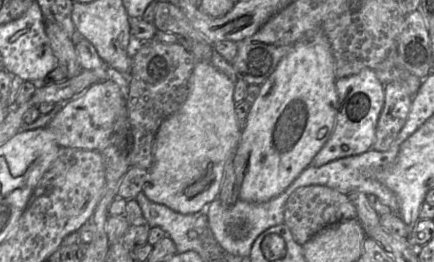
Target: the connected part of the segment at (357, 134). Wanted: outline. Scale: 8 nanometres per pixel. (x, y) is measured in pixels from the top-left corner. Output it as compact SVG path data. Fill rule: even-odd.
M364 68L357 74L338 78L335 86L338 94L338 111L334 130L310 166L320 167L334 160L360 155L373 149L376 126L384 106L384 85L379 81L375 70Z

